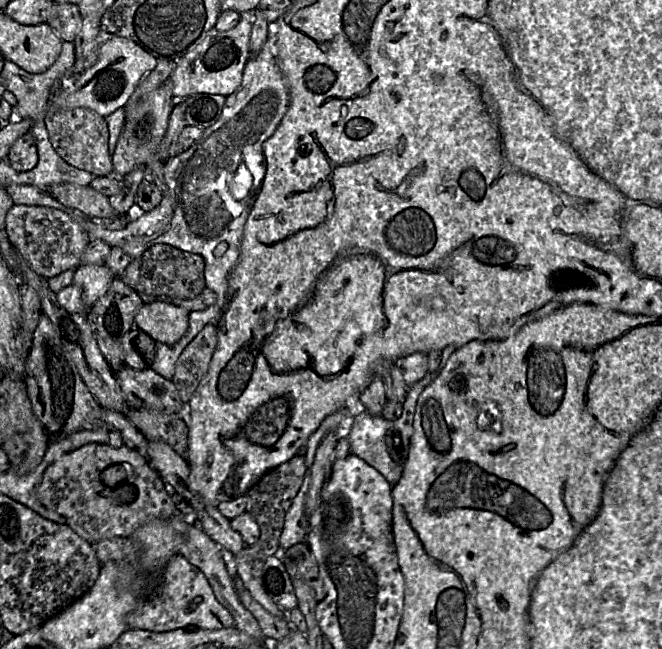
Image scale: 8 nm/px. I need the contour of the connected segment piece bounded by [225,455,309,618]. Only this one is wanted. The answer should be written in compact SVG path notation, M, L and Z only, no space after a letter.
M296 455L265 473L245 494L247 499L246 512L254 518L260 529L258 541L252 545L246 545L236 554L225 552L225 563L228 565L232 576L238 577L253 598L268 612L281 618L285 618L285 611L277 606L264 591L261 582L261 571L270 556L276 556L280 553L279 541L286 513L297 495L308 470L305 457Z

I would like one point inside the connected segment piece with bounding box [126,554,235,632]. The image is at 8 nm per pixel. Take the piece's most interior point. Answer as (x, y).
(185, 600)

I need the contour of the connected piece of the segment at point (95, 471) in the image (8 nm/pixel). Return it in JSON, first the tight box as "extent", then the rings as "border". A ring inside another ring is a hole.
{"extent":[35,443,177,544],"border":[[[90,443],[63,455],[47,467],[35,488],[35,496],[45,508],[65,517],[66,524],[91,544],[117,536],[130,536],[150,520],[169,519],[177,514],[177,496],[167,488],[148,458],[126,445],[114,448],[109,444]],[[114,465],[123,468],[125,477],[117,486],[110,487],[102,482],[101,472]]]}

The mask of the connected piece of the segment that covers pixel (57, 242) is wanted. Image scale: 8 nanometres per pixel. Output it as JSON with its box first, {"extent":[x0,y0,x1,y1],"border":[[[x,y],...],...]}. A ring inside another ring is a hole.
{"extent":[5,205,90,279],"border":[[[13,205],[5,220],[5,232],[18,255],[39,275],[50,279],[80,265],[90,240],[71,215],[50,207]]]}

